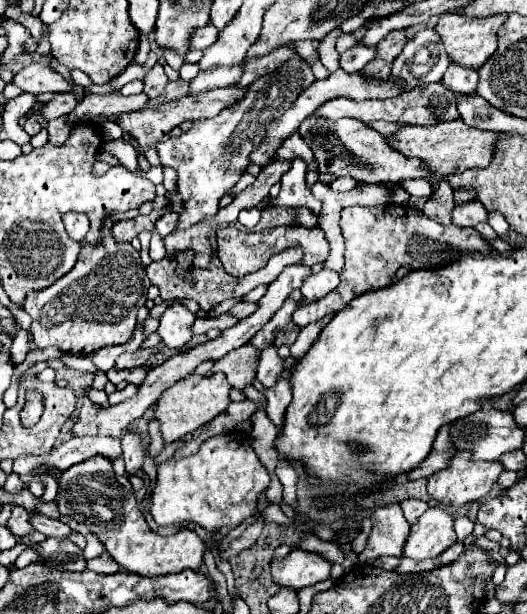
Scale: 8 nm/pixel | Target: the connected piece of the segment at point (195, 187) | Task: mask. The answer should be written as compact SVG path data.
M304 59L286 61L276 73L256 79L248 95L236 105L224 109L214 119L200 119L192 129L184 131L180 137L170 137L158 143L158 155L162 165L176 169L178 174L177 191L182 199L182 213L176 229L186 229L200 223L206 217L216 215L220 199L238 183L240 171L248 167L248 151L264 139L264 131L272 119L284 115L296 97L314 81L312 69Z

